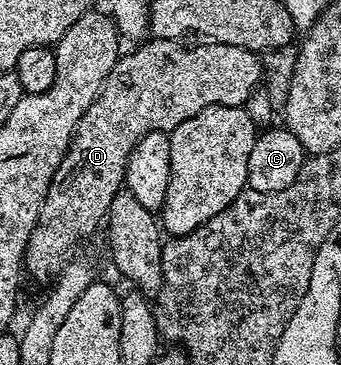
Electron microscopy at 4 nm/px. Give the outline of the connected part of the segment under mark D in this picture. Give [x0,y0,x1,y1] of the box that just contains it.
[26,38,264,281]

